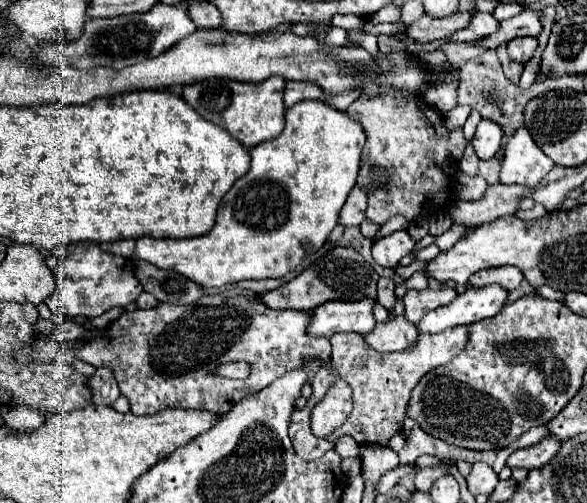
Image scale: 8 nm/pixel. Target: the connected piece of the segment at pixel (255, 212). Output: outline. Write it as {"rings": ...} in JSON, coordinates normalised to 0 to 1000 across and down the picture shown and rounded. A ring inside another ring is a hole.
{"rings":[[[550,201],[499,209],[486,241],[475,272],[428,296],[428,336],[387,380],[356,467],[302,479],[240,471],[230,515],[319,547],[359,575],[414,555],[486,551],[513,515],[543,499],[578,443],[588,396],[608,364],[625,268],[591,225]]]}

